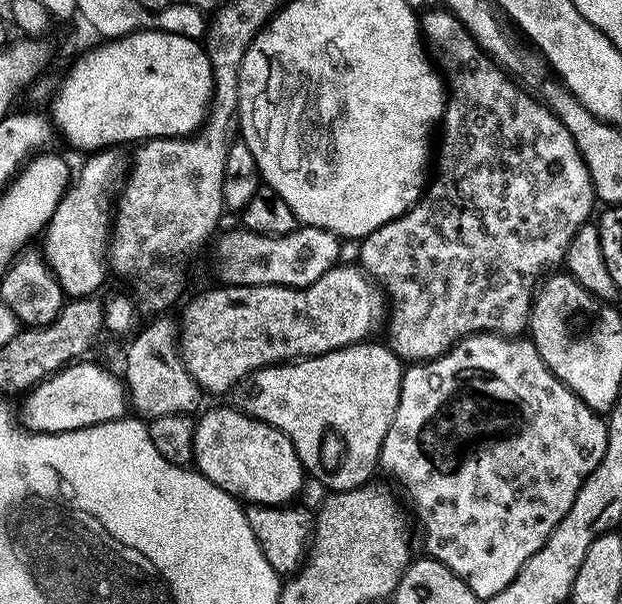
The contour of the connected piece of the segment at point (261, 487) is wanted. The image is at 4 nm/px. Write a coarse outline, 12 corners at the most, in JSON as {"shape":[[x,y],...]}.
{"shape":[[229,406],[196,419],[197,473],[245,504],[307,475],[279,428]]}

